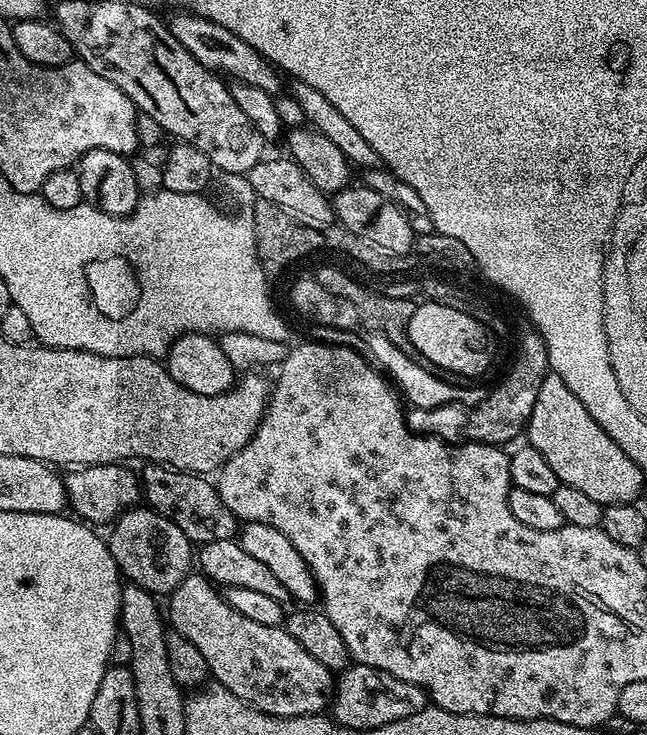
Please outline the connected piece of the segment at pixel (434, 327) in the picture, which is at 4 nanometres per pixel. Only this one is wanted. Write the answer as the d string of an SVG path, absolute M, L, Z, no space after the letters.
M433 302L417 303L408 323L408 337L422 358L430 358L430 362L442 370L454 370L454 374L469 378L480 378L476 376L482 375L492 364L492 336L488 330L489 325L478 318Z

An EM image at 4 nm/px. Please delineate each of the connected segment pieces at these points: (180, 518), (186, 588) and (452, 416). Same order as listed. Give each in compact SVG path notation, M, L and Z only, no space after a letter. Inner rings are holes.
M151 462L143 465L142 496L147 507L153 508L158 514L170 518L182 534L199 546L230 540L237 535L238 521L236 515L222 502L215 483L207 475L194 472L177 472L169 470L165 465Z
M190 574L186 577L167 597L166 603L166 620L171 631L182 634L182 638L194 642L194 647L202 653L202 658L206 658L211 679L219 687L230 690L233 698L245 700L250 706L271 716L285 718L312 718L315 717L315 712L320 712L323 708L325 711L329 707L334 691L334 673L322 666L322 662L318 662L318 658L314 658L303 646L298 646L298 642L290 638L287 627L261 626L259 622L238 614L234 606L224 601L217 585L203 574Z
M525 320L518 328L519 342L515 358L504 376L504 381L493 392L489 391L477 408L469 408L467 411L459 405L412 408L406 414L409 428L414 432L437 437L448 444L475 442L497 446L507 445L515 435L525 431L534 410L534 402L538 402L538 386L542 386L542 378L548 375L550 369L544 339L540 337L535 325Z

